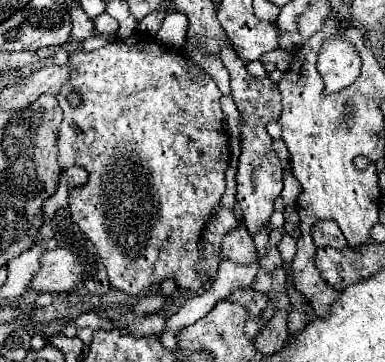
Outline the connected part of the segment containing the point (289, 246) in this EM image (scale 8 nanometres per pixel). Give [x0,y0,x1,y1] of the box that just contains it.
[277,235,297,263]

